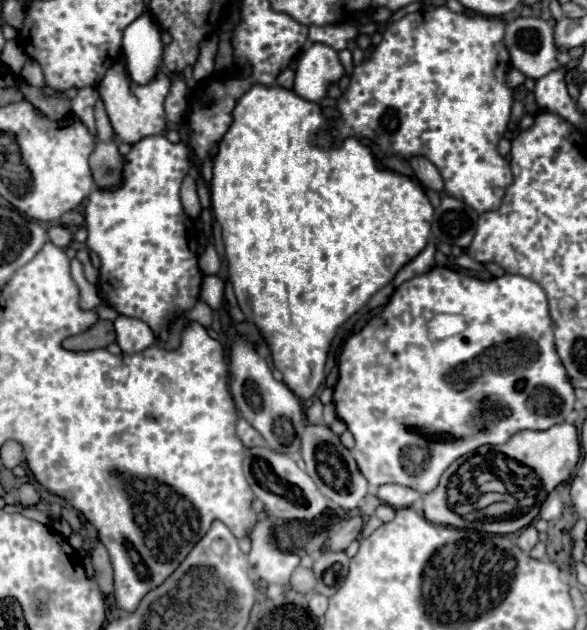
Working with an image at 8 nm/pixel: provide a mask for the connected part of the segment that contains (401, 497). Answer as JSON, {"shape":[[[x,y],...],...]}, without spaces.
{"shape":[[[384,484],[378,488],[376,496],[384,502],[384,504],[390,504],[392,508],[406,508],[410,506],[414,500],[418,500],[422,494],[412,490],[412,488],[406,488],[406,486],[400,486],[400,484]]]}

